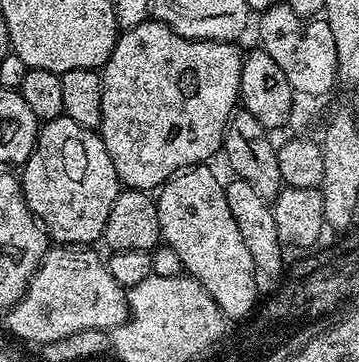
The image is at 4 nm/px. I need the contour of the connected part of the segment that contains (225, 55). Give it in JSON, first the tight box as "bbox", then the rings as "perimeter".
{"bbox":[100,20,244,191],"perimeter":[[[144,20],[131,29],[125,30],[119,36],[102,73],[102,124],[100,126],[102,142],[106,144],[108,155],[116,167],[119,182],[131,189],[143,191],[153,190],[153,185],[155,187],[161,186],[175,174],[209,162],[209,157],[223,148],[226,127],[240,105],[238,92],[240,91],[240,71],[242,70],[242,58],[244,56],[243,50],[238,50],[236,46],[229,45],[226,41],[193,41],[192,38],[181,37],[176,30],[169,29],[168,26],[161,25],[160,22],[154,20]]]}

